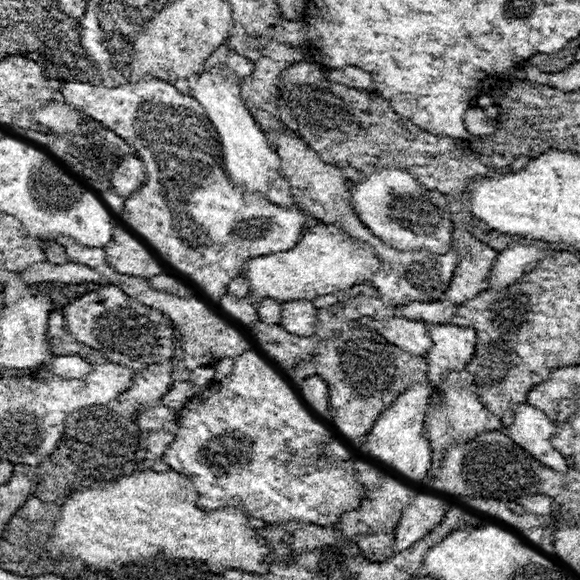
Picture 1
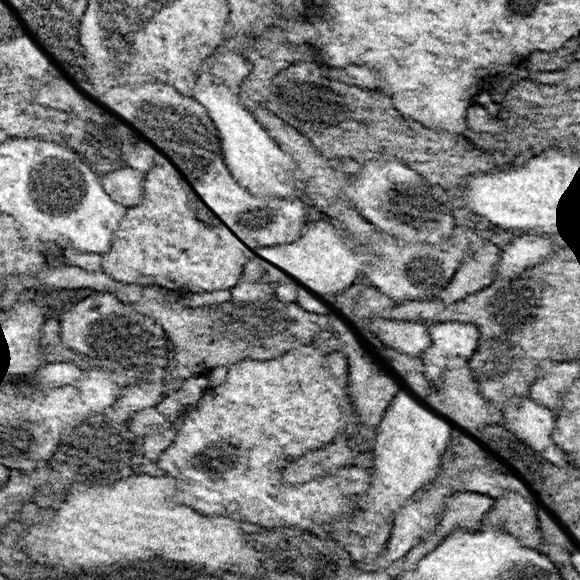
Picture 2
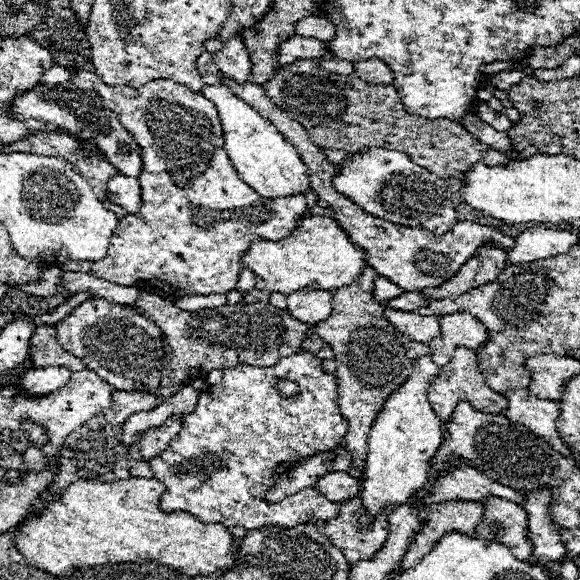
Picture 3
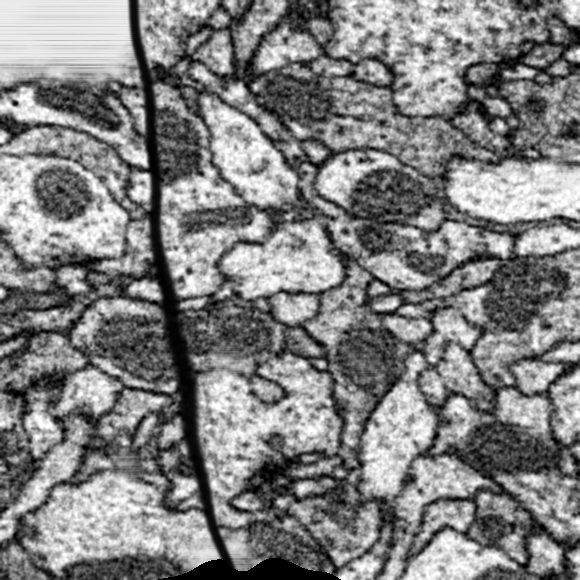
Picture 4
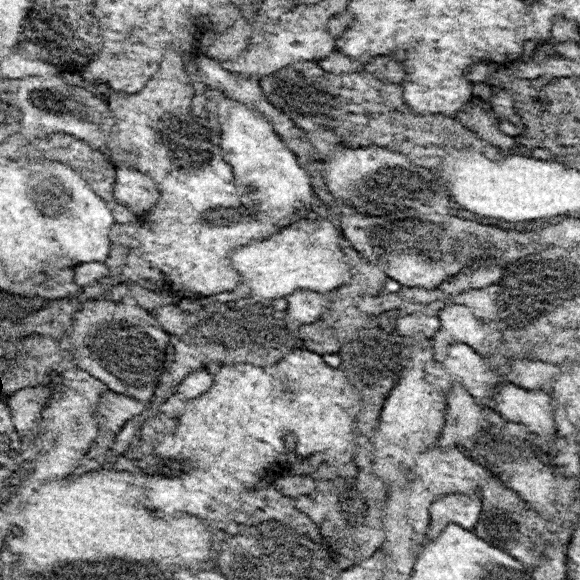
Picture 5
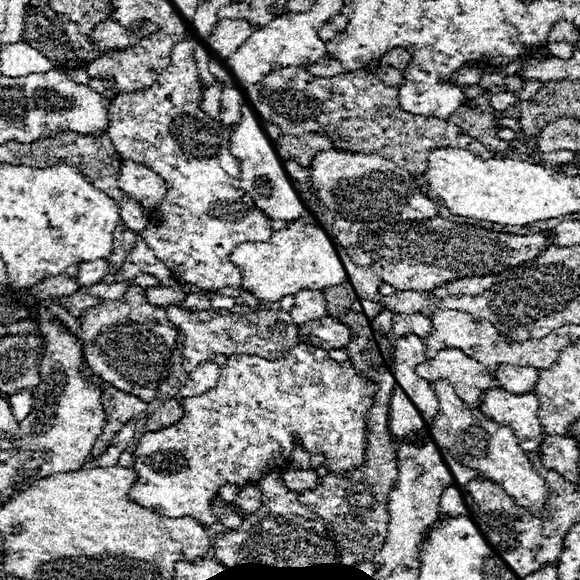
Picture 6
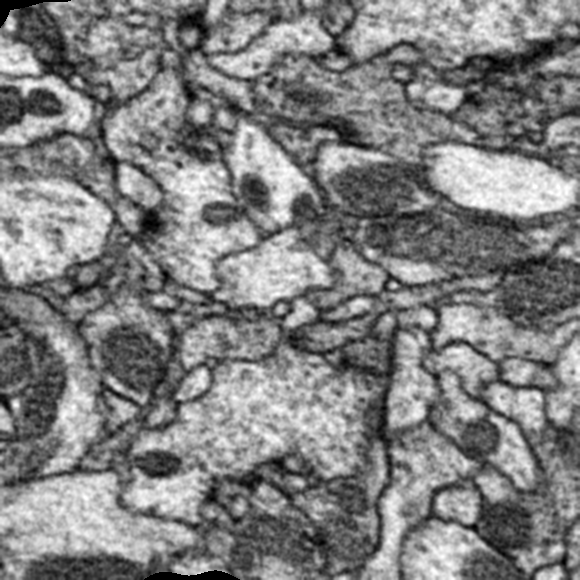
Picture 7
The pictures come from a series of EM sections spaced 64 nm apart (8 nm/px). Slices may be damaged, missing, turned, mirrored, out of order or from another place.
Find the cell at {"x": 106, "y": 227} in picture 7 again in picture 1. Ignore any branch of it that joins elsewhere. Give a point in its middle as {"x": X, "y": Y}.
{"x": 30, "y": 179}

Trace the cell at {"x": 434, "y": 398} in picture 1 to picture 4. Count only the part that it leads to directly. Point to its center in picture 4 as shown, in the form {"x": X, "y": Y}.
{"x": 456, "y": 374}

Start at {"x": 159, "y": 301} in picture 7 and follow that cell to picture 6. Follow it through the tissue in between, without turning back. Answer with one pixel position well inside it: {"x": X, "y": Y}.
{"x": 159, "y": 296}

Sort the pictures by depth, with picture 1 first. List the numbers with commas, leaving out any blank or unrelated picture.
1, 2, 3, 4, 5, 6, 7

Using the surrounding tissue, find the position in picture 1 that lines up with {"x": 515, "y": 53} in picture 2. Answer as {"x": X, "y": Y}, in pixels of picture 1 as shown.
{"x": 515, "y": 54}

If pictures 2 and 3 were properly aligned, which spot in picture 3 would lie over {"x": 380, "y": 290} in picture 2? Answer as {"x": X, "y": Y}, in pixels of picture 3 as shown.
{"x": 389, "y": 281}

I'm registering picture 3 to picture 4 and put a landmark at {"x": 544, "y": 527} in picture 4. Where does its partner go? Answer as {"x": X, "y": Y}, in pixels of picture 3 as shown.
{"x": 548, "y": 526}

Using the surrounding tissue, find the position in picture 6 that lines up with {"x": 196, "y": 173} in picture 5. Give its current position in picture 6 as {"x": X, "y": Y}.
{"x": 203, "y": 168}

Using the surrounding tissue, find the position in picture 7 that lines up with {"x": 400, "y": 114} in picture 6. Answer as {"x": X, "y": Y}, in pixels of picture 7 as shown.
{"x": 407, "y": 109}

